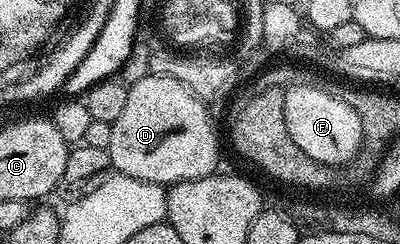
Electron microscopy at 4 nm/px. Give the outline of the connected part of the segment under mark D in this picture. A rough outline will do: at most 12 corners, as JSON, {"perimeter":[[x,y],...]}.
{"perimeter":[[175,77],[130,86],[111,166],[163,187],[211,176],[218,137]]}

